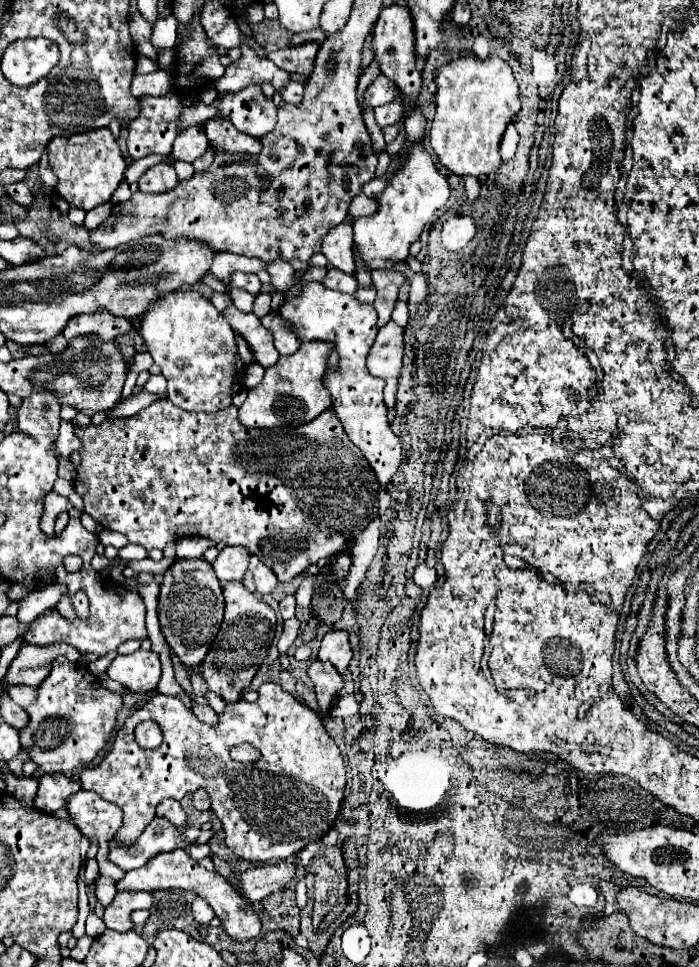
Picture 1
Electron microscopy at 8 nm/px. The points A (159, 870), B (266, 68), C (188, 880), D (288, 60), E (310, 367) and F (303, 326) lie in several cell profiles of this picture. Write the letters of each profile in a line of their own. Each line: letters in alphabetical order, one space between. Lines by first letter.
A C
B
D
E
F

